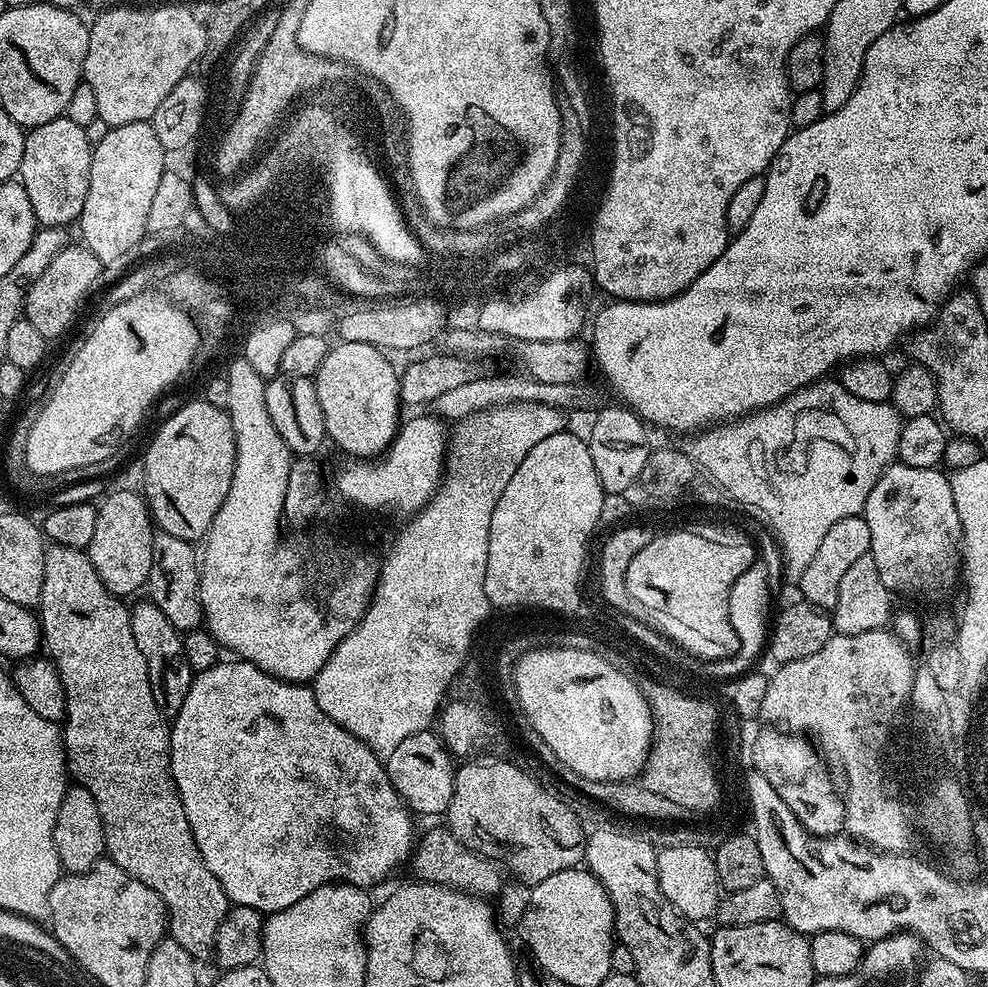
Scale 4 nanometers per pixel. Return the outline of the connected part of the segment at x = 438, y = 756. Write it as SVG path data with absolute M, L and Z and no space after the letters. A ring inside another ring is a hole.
M425 730L398 742L398 746L386 758L386 767L394 790L398 790L400 799L408 805L413 813L419 814L421 812L424 816L436 816L439 812L440 815L447 813L450 798L454 794L454 778L456 777L454 760L435 731Z

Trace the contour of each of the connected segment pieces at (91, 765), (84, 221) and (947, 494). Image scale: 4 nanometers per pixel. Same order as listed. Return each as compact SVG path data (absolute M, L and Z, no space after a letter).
M52 544L45 547L44 550L44 577L42 578L42 594L38 605L38 619L43 647L46 652L48 648L49 653L47 652L47 655L52 661L52 665L58 670L60 681L64 687L65 713L62 721L62 735L64 737L64 759L68 762L68 775L79 787L90 790L90 794L94 794L94 802L98 802L98 814L102 814L104 846L107 855L112 863L122 870L126 870L128 876L138 878L138 882L150 886L150 890L154 890L154 894L158 894L158 898L162 898L166 913L167 931L170 933L171 939L176 940L178 946L182 946L182 950L189 952L193 958L211 957L214 952L218 926L222 926L222 922L226 918L230 901L226 890L222 890L218 878L214 878L214 874L210 874L210 870L206 870L206 862L192 837L190 822L186 822L186 810L182 810L182 802L175 786L175 778L172 777L170 770L170 724L154 702L154 690L150 690L146 658L142 658L142 650L138 650L138 642L134 642L132 614L129 605L121 597L115 596L110 590L106 590L102 578L98 578L98 570L94 570L94 562L90 562L85 549Z
M143 120L126 126L109 128L106 138L92 149L90 190L86 190L86 206L78 221L83 247L98 258L101 265L114 263L138 246L148 232L150 205L158 181L166 171L166 153L151 123Z
M893 462L889 464L888 469L878 478L874 490L870 490L870 498L866 498L866 506L862 515L866 526L870 526L870 546L872 547L870 554L874 558L874 566L878 566L878 578L882 578L882 582L887 586L889 593L905 592L908 596L916 596L919 592L944 592L947 588L952 588L955 584L958 584L958 573L962 568L962 556L960 553L962 548L961 530L949 477L949 473L941 470L939 467L918 469L917 467Z

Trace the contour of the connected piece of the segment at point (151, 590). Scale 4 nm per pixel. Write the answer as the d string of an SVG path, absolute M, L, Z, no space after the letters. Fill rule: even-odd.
M159 530L152 534L152 561L146 585L147 599L166 614L166 618L183 634L192 628L201 627L204 611L200 605L200 564L198 552L189 541L174 538Z

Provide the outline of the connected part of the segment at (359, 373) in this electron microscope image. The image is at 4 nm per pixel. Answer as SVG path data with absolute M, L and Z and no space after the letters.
M336 342L331 345L326 354L326 362L322 362L322 366L316 372L314 377L316 381L316 389L318 390L318 402L322 406L322 418L326 422L326 430L328 431L327 439L332 440L344 452L360 452L356 454L380 454L388 449L392 444L392 439L396 437L396 433L400 430L402 423L402 405L400 402L400 372L390 361L387 360L385 353L381 349L370 346L366 342Z

